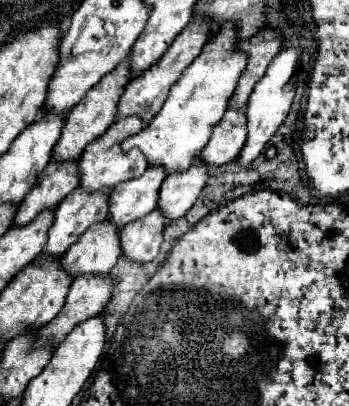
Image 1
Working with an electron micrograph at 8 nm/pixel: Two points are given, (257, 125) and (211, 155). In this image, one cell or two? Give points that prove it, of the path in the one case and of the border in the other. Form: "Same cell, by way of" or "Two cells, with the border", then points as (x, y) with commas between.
Two cells, with the border (236, 161), (239, 158), (240, 152), (244, 149), (244, 146), (246, 145), (248, 135), (247, 118), (245, 110)

